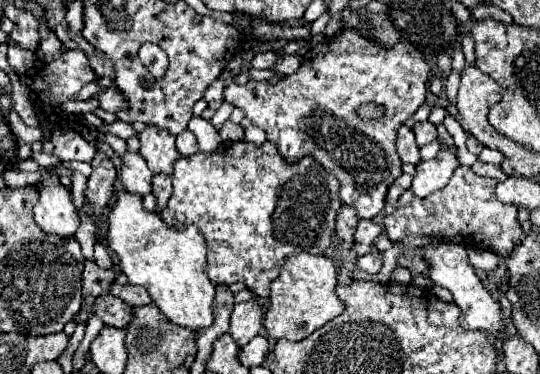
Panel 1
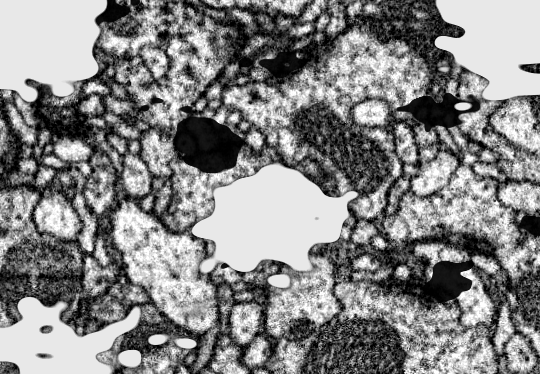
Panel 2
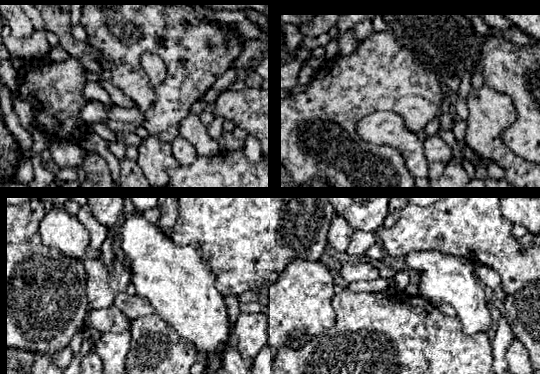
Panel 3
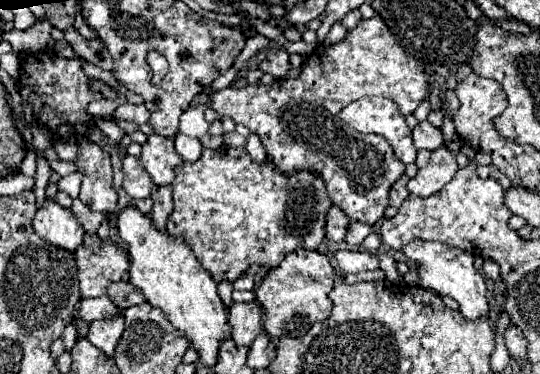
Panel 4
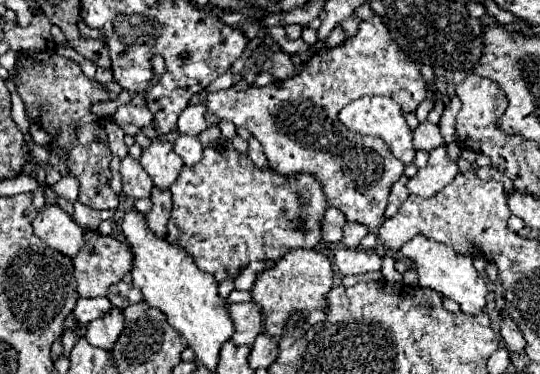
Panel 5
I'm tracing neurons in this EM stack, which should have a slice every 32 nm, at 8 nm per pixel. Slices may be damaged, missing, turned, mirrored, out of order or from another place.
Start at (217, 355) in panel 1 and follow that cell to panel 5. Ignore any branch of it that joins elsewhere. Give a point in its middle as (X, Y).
(234, 361)

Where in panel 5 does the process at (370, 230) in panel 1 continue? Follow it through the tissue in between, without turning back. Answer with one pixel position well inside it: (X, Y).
(354, 233)

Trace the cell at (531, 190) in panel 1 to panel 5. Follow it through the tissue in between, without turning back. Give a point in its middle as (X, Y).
(535, 212)

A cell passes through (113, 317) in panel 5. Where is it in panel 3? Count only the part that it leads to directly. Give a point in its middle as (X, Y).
(113, 348)

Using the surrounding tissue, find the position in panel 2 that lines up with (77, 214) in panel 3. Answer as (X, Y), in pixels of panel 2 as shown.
(71, 203)

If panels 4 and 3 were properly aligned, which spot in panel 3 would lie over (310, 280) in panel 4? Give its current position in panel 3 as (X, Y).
(310, 290)

